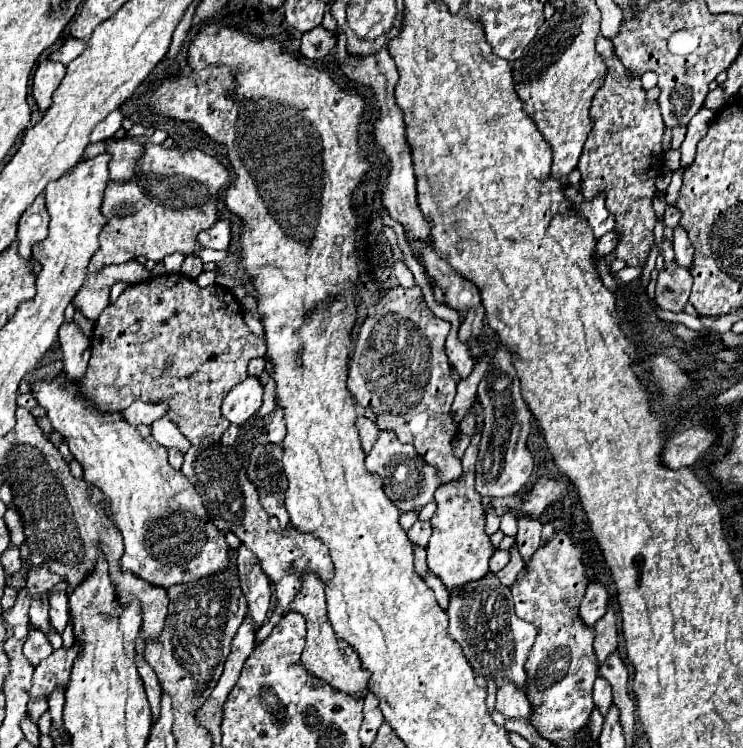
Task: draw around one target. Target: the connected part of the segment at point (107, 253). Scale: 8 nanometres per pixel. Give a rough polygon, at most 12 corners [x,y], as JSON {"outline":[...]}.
{"outline":[[146,144],[110,182],[88,272],[194,256],[230,170]]}

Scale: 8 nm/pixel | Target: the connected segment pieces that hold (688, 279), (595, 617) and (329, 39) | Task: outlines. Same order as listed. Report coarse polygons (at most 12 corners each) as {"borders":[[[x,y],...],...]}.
{"borders":[[[676,262],[666,264],[656,282],[656,304],[682,312],[692,276]],[[592,580],[580,618],[594,626],[604,616],[606,588]],[[320,25],[303,34],[300,54],[324,58],[336,36]]]}

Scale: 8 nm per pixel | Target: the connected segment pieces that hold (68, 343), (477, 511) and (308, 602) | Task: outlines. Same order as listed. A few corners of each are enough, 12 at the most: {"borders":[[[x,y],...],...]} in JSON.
{"borders":[[[74,322],[58,334],[64,374],[78,384],[90,358],[90,340]],[[484,408],[462,478],[440,486],[428,568],[448,590],[488,574],[494,554],[474,488]],[[314,574],[288,610],[306,618],[300,658],[308,674],[362,698],[368,670],[328,624]]]}

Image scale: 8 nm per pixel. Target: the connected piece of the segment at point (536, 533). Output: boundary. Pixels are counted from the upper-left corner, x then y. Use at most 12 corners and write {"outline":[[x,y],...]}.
{"outline":[[518,516],[516,542],[524,560],[540,546],[542,522]]}

